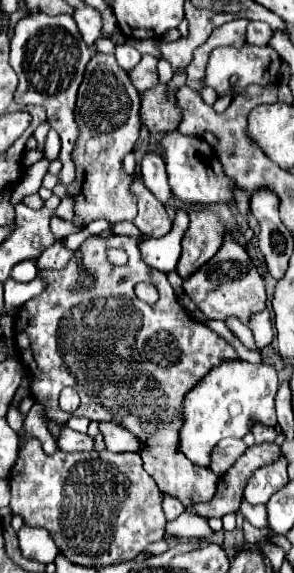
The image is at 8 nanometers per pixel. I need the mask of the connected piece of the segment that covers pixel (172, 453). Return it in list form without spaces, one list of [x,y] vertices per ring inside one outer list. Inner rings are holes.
[[[112,236],[112,238],[86,238],[82,244],[80,244],[80,248],[78,248],[78,252],[82,254],[82,260],[84,260],[84,264],[88,266],[88,268],[92,268],[92,270],[96,270],[96,286],[94,286],[94,290],[90,290],[90,292],[86,292],[86,294],[78,294],[78,296],[72,296],[70,292],[66,292],[66,288],[74,282],[74,270],[76,270],[76,258],[72,258],[62,270],[48,270],[48,272],[44,272],[44,270],[38,270],[38,276],[46,282],[46,288],[44,288],[44,292],[42,294],[38,294],[38,296],[34,296],[34,298],[30,298],[20,310],[18,310],[18,314],[16,314],[16,348],[18,348],[18,354],[20,354],[20,360],[22,360],[22,364],[24,364],[24,368],[28,370],[28,374],[30,374],[30,392],[32,392],[32,396],[36,398],[36,402],[40,402],[42,406],[44,406],[44,410],[46,410],[46,416],[48,418],[54,418],[56,422],[68,422],[68,418],[70,416],[84,416],[84,418],[88,418],[88,420],[98,420],[98,422],[116,422],[116,424],[120,424],[120,426],[124,426],[124,428],[128,428],[134,436],[138,436],[144,444],[148,444],[148,448],[146,450],[142,450],[140,454],[142,454],[142,460],[144,460],[144,468],[146,468],[146,472],[156,480],[156,484],[158,484],[158,488],[162,490],[162,492],[166,492],[166,494],[172,494],[172,496],[176,496],[184,506],[188,506],[190,502],[206,502],[206,500],[210,500],[212,496],[214,496],[214,492],[216,492],[216,484],[218,484],[218,476],[214,476],[210,470],[204,470],[204,468],[200,468],[200,466],[194,466],[180,450],[178,450],[178,428],[180,428],[180,408],[182,408],[182,398],[184,398],[184,394],[210,370],[210,368],[214,368],[214,366],[218,366],[222,360],[228,360],[228,358],[238,358],[236,356],[236,352],[232,350],[232,346],[228,346],[216,332],[212,332],[208,326],[204,326],[204,324],[200,324],[198,320],[194,320],[194,318],[190,318],[188,314],[186,314],[186,310],[180,306],[180,302],[178,302],[178,298],[176,298],[176,294],[174,294],[174,290],[172,290],[172,286],[170,286],[170,282],[168,282],[168,278],[166,278],[166,274],[164,272],[160,272],[160,270],[154,270],[154,268],[150,268],[150,266],[146,266],[144,262],[142,262],[142,258],[140,258],[140,250],[138,250],[138,238],[130,238],[130,236]],[[106,248],[122,248],[130,258],[128,258],[128,262],[124,264],[124,266],[116,266],[116,264],[110,264],[108,262],[108,258],[106,258]],[[138,282],[150,282],[150,284],[154,284],[156,286],[156,290],[160,292],[160,300],[154,304],[154,306],[148,306],[148,304],[144,304],[144,302],[140,302],[136,296],[134,296],[134,286],[138,284]],[[64,386],[72,386],[76,392],[78,392],[78,396],[80,396],[80,408],[74,412],[74,414],[70,414],[70,412],[64,412],[60,406],[58,406],[58,394],[60,394],[60,390],[64,388]]]

